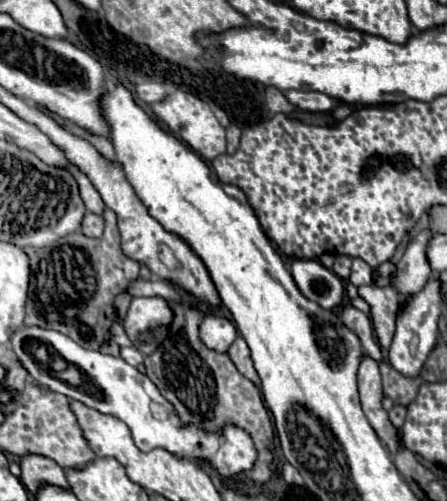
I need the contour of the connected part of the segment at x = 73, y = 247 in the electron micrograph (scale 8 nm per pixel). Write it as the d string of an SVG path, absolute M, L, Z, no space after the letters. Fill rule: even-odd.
M105 210L105 216L105 234L101 238L89 238L81 232L73 232L45 248L25 248L25 254L31 262L31 298L27 298L25 324L63 332L87 350L99 350L99 346L107 340L109 328L115 318L113 298L123 292L129 282L139 278L139 264L121 252L115 214L111 210Z

